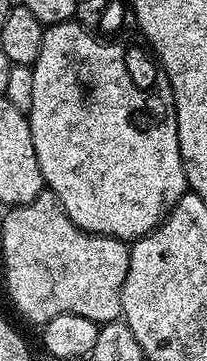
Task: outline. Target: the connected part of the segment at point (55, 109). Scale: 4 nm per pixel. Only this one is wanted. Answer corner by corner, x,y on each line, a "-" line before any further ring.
76,20
56,22
54,26
48,27
43,36
43,48
39,48
39,56
32,64
35,84
27,117
31,128
31,140
35,144
35,156
39,160
39,168
45,185
59,200
59,204
67,212
69,219
88,234
102,234
108,238
119,238
122,242
132,243
160,226
162,218
172,210
178,198
186,193
187,183
179,152
173,89
169,83
169,77
165,75
165,69
144,45
141,45
142,47
124,46
121,42
109,41
113,40
102,40
96,33
86,30

